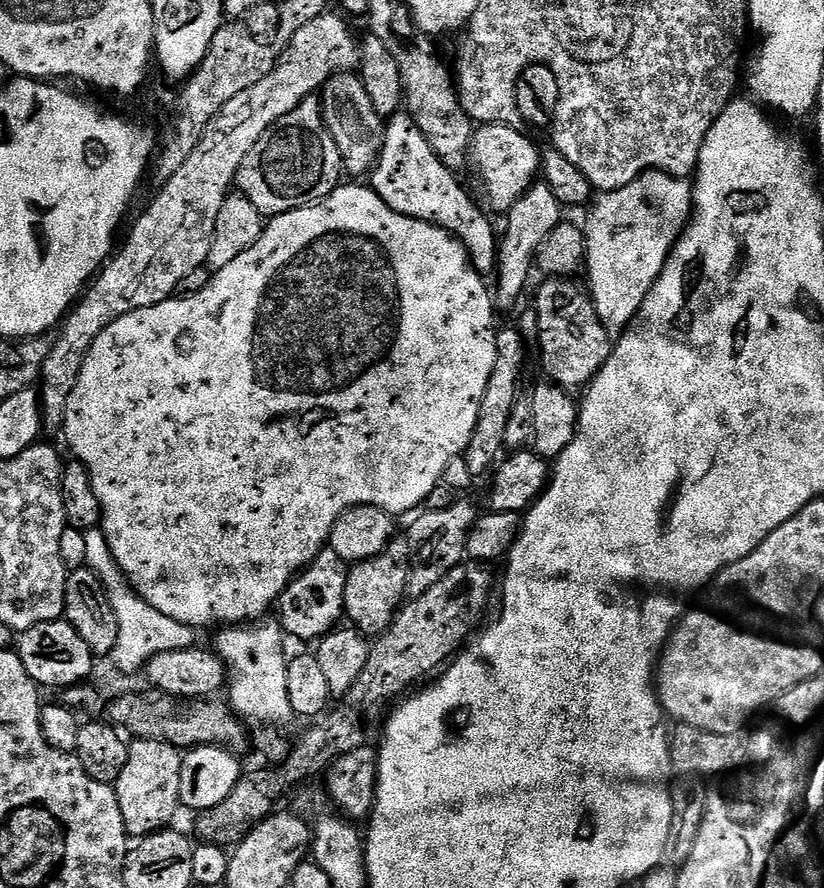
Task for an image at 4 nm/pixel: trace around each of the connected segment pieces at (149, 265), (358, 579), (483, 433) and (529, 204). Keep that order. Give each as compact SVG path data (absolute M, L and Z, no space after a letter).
M332 10L323 12L321 16L314 18L314 22L306 22L306 26L302 26L302 30L298 30L298 34L294 34L294 38L288 43L288 47L285 48L282 55L280 55L280 61L276 63L274 70L270 70L270 74L266 74L266 78L262 78L260 82L254 82L254 86L250 86L248 90L242 90L242 94L238 94L235 98L230 98L230 102L226 102L226 106L222 106L220 113L213 118L208 129L204 131L204 136L198 142L194 154L190 154L190 158L186 158L186 163L182 165L182 170L178 170L178 174L174 174L174 178L170 178L170 182L159 185L157 192L160 193L149 202L148 209L133 222L132 229L129 230L128 237L124 240L124 245L122 245L122 240L115 255L113 255L111 259L105 263L104 267L100 269L98 275L89 283L86 291L81 295L80 299L76 301L68 315L64 317L58 328L60 333L55 333L52 341L52 349L46 358L46 362L42 366L40 379L38 381L38 391L40 394L40 404L44 413L44 423L49 429L59 429L61 425L63 425L66 406L70 402L70 394L78 382L78 374L82 374L82 362L86 358L86 354L90 354L90 346L94 346L94 338L98 338L98 334L102 334L102 330L106 330L106 326L110 326L112 320L122 318L136 308L145 308L146 306L152 306L163 300L172 299L173 296L177 295L179 288L176 287L178 287L187 276L194 275L200 267L203 269L205 265L207 265L210 246L214 242L214 226L218 226L218 213L222 211L222 202L226 202L226 198L233 191L238 170L242 166L246 154L250 154L250 150L254 150L254 142L258 142L258 138L262 138L262 134L266 134L266 130L270 126L274 126L274 122L278 122L278 118L282 118L282 114L290 114L290 110L297 108L307 96L317 93L321 89L321 86L327 84L330 77L335 76L337 72L351 72L357 67L360 58L358 40L352 37L352 32L348 29L347 22L344 21L342 17L335 16L334 12L335 11Z
M403 534L393 536L387 547L376 556L355 561L349 567L344 610L347 619L365 633L385 632L392 625L398 609L405 603L408 578L414 567L414 544L407 535L405 536Z
M515 327L513 328L508 328L505 332L504 329L497 331L498 358L494 362L494 374L490 374L490 382L486 382L486 394L482 394L482 410L478 410L478 422L474 426L474 434L468 443L466 457L471 475L476 478L488 467L491 469L494 461L501 455L500 448L505 447L506 418L510 418L510 410L518 399L519 392L516 391L520 388L520 375L524 372L525 337Z
M547 182L533 183L532 187L527 188L518 198L518 202L514 202L514 206L508 209L508 225L505 226L504 232L502 228L502 241L498 246L498 271L494 276L497 280L497 284L494 284L494 303L497 309L512 308L519 302L520 295L532 276L532 270L534 271L542 242L562 221L560 211L561 202L556 191Z

